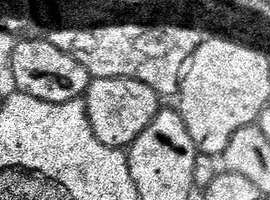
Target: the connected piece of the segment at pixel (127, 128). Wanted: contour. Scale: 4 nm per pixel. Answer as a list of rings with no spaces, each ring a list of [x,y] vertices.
[[[130,78],[93,79],[88,86],[88,93],[82,97],[86,106],[86,114],[90,118],[90,126],[94,130],[94,138],[102,142],[102,146],[127,150],[132,143],[158,118],[162,111],[162,97],[146,82],[138,82]]]

